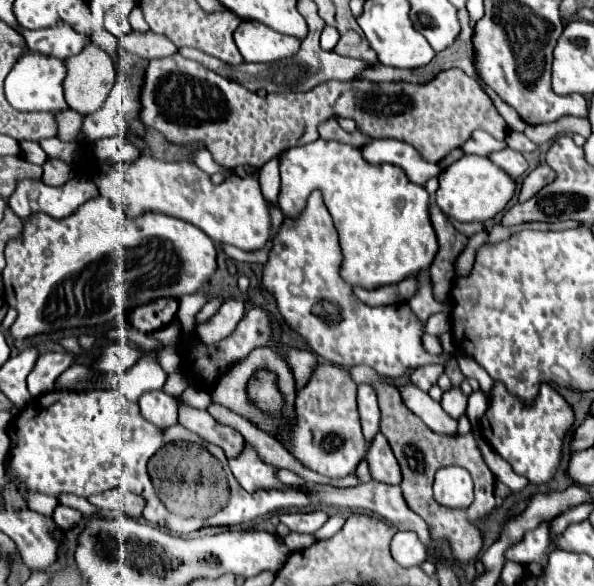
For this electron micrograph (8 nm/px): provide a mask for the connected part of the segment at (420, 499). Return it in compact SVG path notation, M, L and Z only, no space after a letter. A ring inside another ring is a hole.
M358 365L348 369L348 373L352 373L352 381L356 383L368 383L376 389L378 393L378 403L382 409L382 421L380 421L380 431L384 433L384 437L388 439L400 471L402 471L402 495L404 501L408 503L408 507L418 513L430 529L430 537L432 541L438 543L448 543L454 559L458 563L468 563L470 559L478 557L478 553L482 551L484 545L484 535L480 531L480 527L476 525L478 519L484 519L486 515L490 515L494 511L496 503L488 503L488 499L494 495L494 475L492 471L486 467L480 449L476 445L474 433L468 435L442 435L442 433L434 433L418 415L414 415L402 401L402 395L398 391L396 385L388 383L384 377L380 377L380 373L376 373L372 367L366 365ZM446 465L460 465L468 471L472 471L472 479L476 487L484 487L482 493L476 495L476 503L472 503L472 507L468 509L446 509L440 507L434 497L432 497L432 483L434 483L434 473Z

